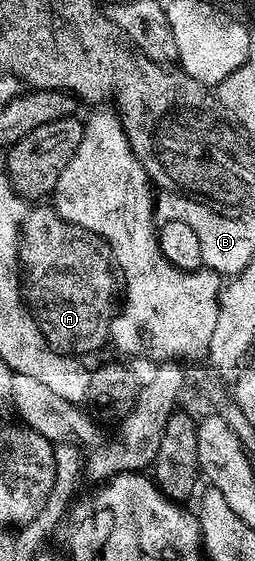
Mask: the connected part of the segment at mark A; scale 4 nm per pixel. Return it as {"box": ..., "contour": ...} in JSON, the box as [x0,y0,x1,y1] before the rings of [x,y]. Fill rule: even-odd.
{"box":[20,205,122,356],"contour":[[[51,205],[40,206],[29,209],[28,215],[24,217],[24,225],[20,227],[20,252],[22,255],[22,293],[25,303],[32,311],[32,317],[40,324],[40,330],[44,337],[48,339],[49,346],[60,353],[69,356],[85,356],[91,350],[100,350],[110,342],[110,331],[112,329],[112,320],[118,313],[118,307],[122,302],[122,275],[116,263],[116,256],[112,251],[112,246],[102,236],[87,230],[82,226],[70,224],[55,210]]]}

